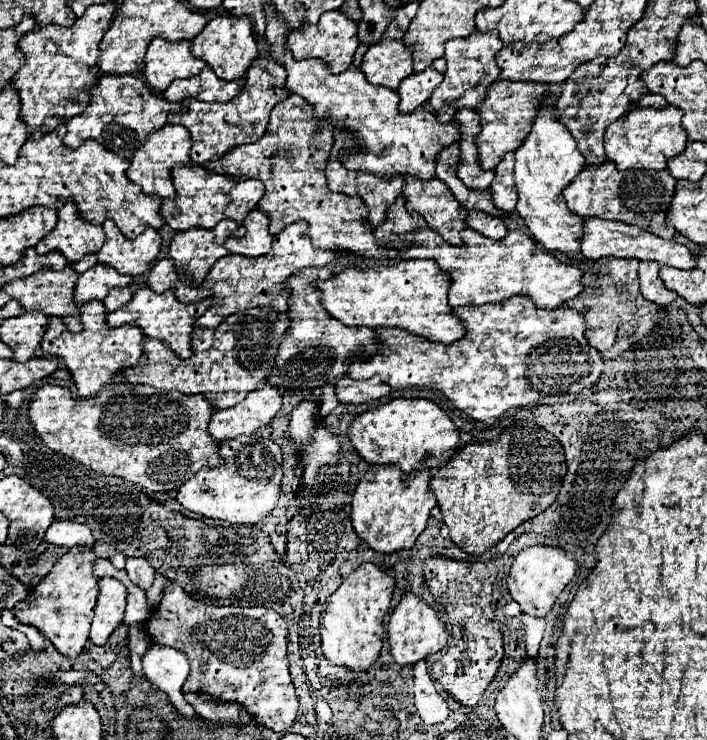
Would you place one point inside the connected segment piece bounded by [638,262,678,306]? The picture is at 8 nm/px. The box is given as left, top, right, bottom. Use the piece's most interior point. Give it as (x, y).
(651, 285)

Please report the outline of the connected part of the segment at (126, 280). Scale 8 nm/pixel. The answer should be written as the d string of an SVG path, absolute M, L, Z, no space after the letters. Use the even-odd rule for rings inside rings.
M96 264L84 274L80 274L74 290L74 302L86 304L90 300L104 300L108 296L108 290L116 286L130 286L130 284L132 284L132 276L120 274L118 270L106 264Z

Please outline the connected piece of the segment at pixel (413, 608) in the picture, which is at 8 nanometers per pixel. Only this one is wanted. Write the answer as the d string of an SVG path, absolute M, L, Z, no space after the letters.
M406 592L400 604L396 606L396 610L392 612L390 624L388 624L388 642L392 648L394 660L398 664L416 664L428 654L442 650L446 646L446 640L448 640L448 632L446 632L446 624L440 612L428 602L424 602L420 596Z

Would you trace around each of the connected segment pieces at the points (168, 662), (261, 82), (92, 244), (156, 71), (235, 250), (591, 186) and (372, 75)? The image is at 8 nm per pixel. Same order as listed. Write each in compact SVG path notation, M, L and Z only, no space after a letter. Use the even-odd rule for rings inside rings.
M154 644L146 652L142 660L144 676L158 686L162 692L168 694L174 708L184 714L192 722L202 722L202 718L196 714L196 710L182 698L182 684L188 676L188 660L184 654L178 654L178 650Z
M256 58L248 70L244 88L236 98L228 102L202 102L202 100L186 98L188 112L170 114L168 122L182 124L190 132L192 138L190 158L194 164L218 160L234 146L256 142L264 134L270 110L274 108L274 104L286 100L288 96L288 92L284 90L284 82L286 82L286 68L282 64L278 64L272 58Z
M68 200L58 210L58 224L56 228L44 236L36 244L38 254L46 254L50 250L60 250L68 262L78 262L82 256L90 252L98 252L104 244L104 230L102 226L94 226L82 218L74 200Z
M156 38L154 42L150 42L144 58L146 82L156 92L162 92L178 78L192 78L198 72L202 72L206 62L196 58L190 48L192 48L190 40L168 42Z
M252 210L242 226L246 228L246 234L242 238L226 240L224 248L230 254L240 254L248 258L266 254L272 244L272 236L268 232L268 216L262 214L260 210Z
M606 162L600 166L586 166L574 182L562 192L568 208L586 218L598 216L606 220L620 220L626 224L634 224L646 228L666 240L674 236L674 228L666 224L666 210L674 194L676 180L670 176L668 170L618 170L616 164Z
M382 40L368 48L360 70L366 74L370 84L396 90L400 82L414 72L410 46L402 40Z

